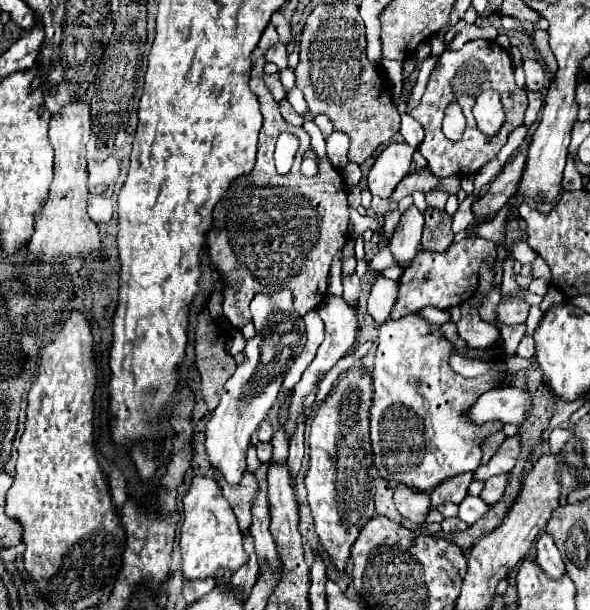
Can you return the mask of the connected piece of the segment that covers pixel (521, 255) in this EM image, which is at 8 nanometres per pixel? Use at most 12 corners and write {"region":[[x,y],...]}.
{"region":[[524,240],[513,244],[513,258],[522,265],[532,264],[536,252]]}

